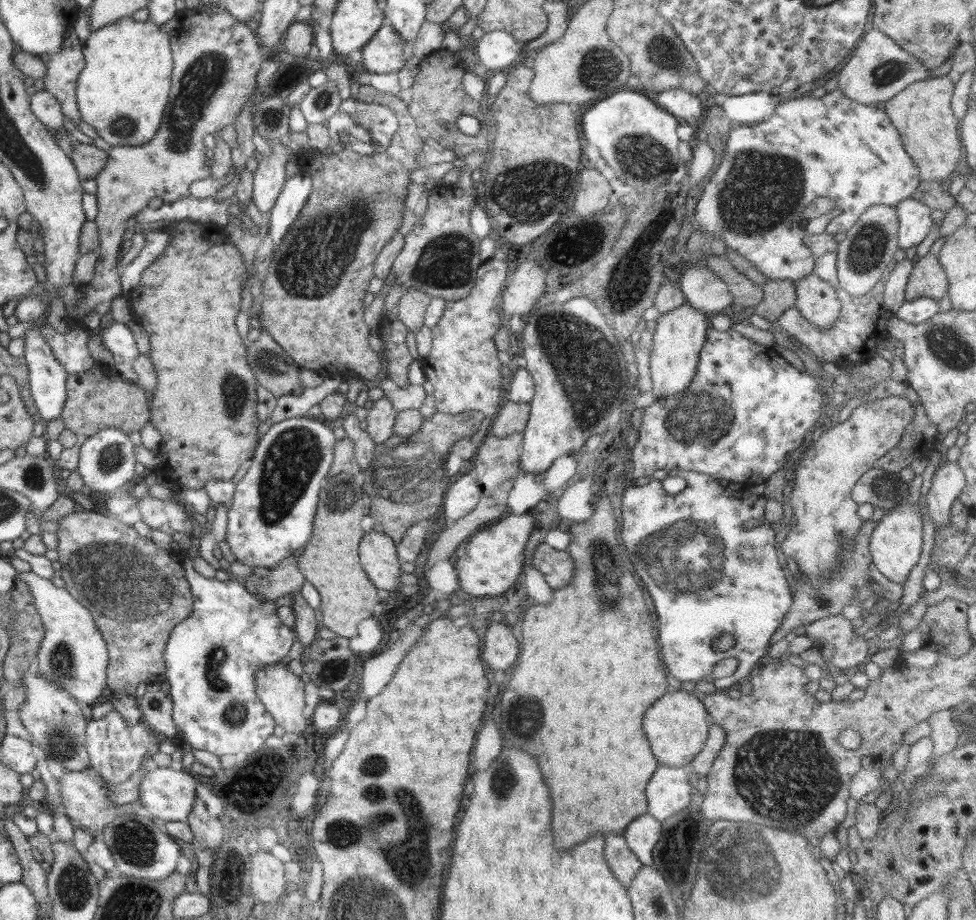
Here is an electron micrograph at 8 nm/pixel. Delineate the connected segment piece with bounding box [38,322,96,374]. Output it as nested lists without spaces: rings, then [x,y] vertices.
[[[45,322],[39,323],[38,330],[67,373],[80,374],[95,365],[96,362],[86,345],[89,340],[86,330],[74,328],[70,332],[60,333]]]

